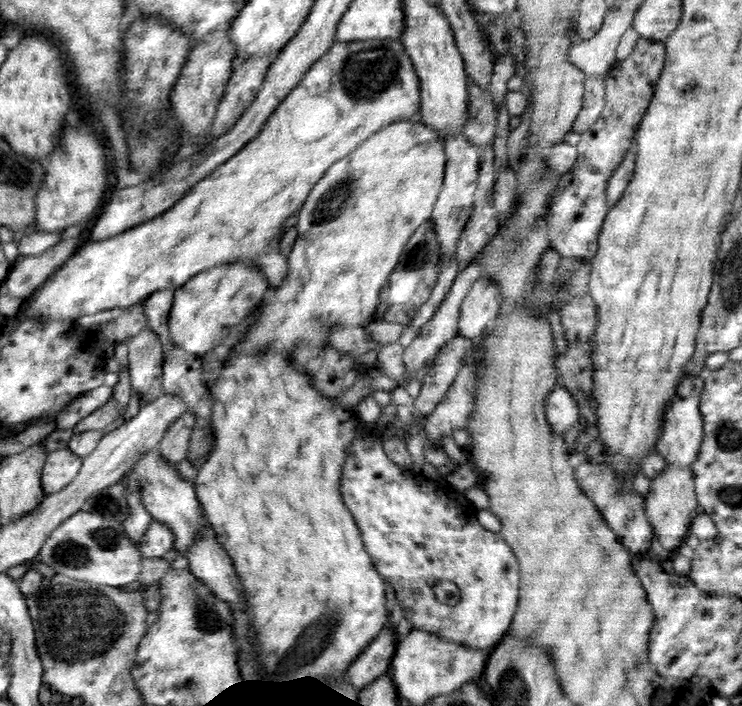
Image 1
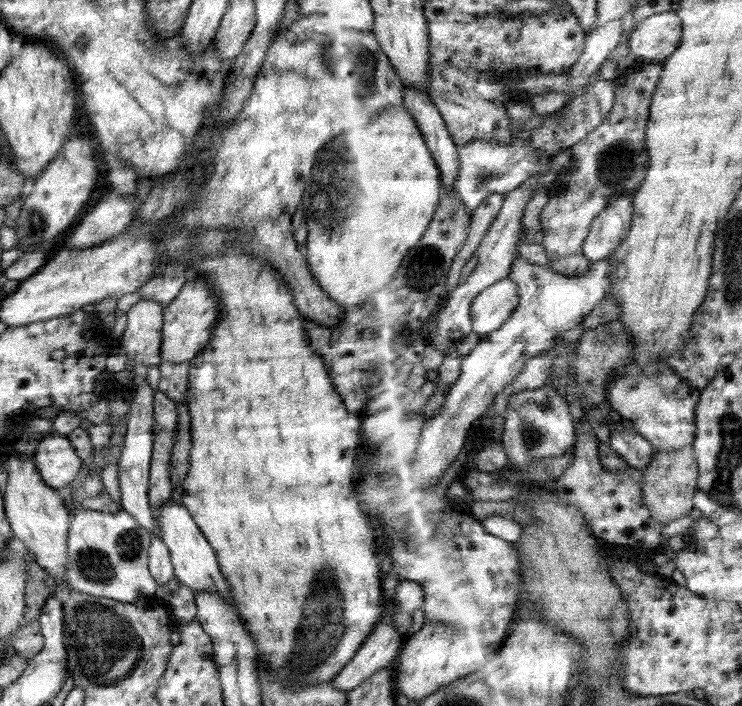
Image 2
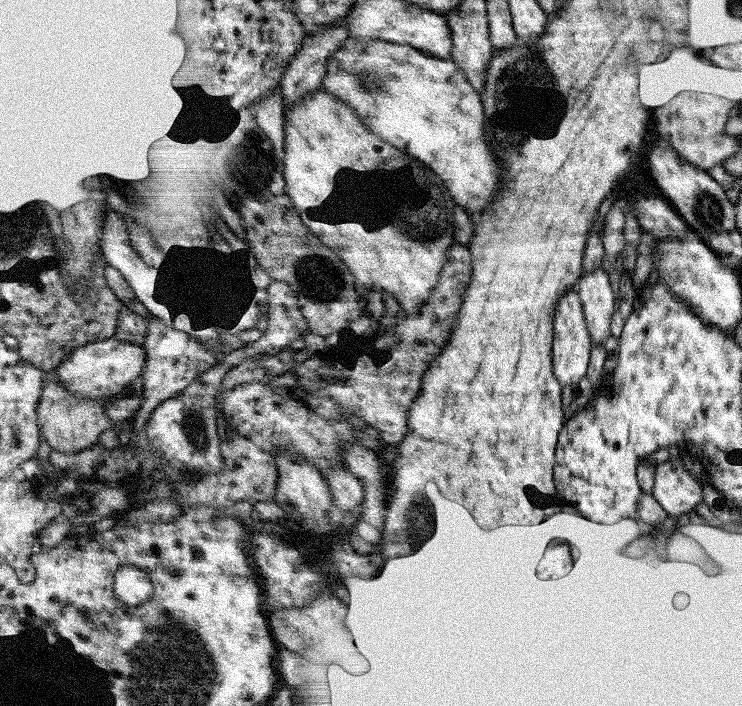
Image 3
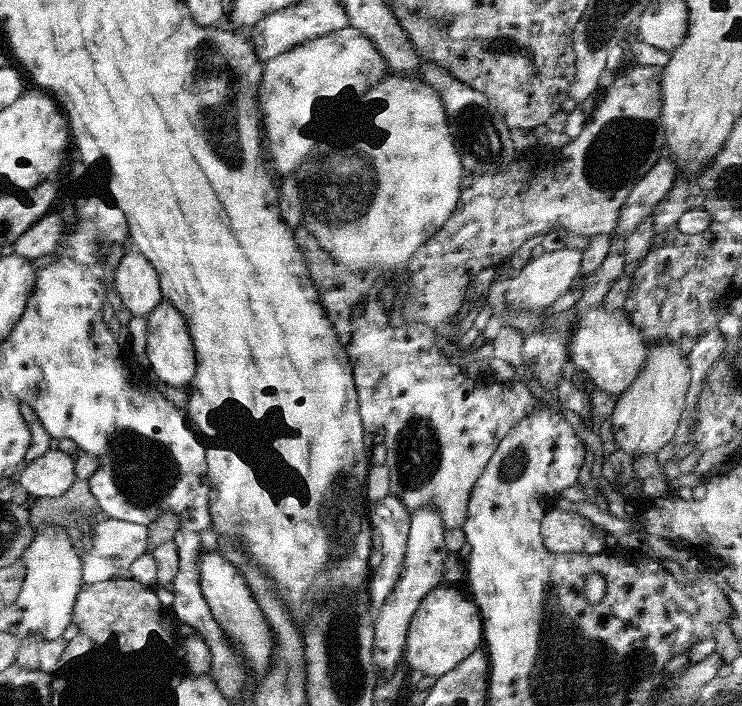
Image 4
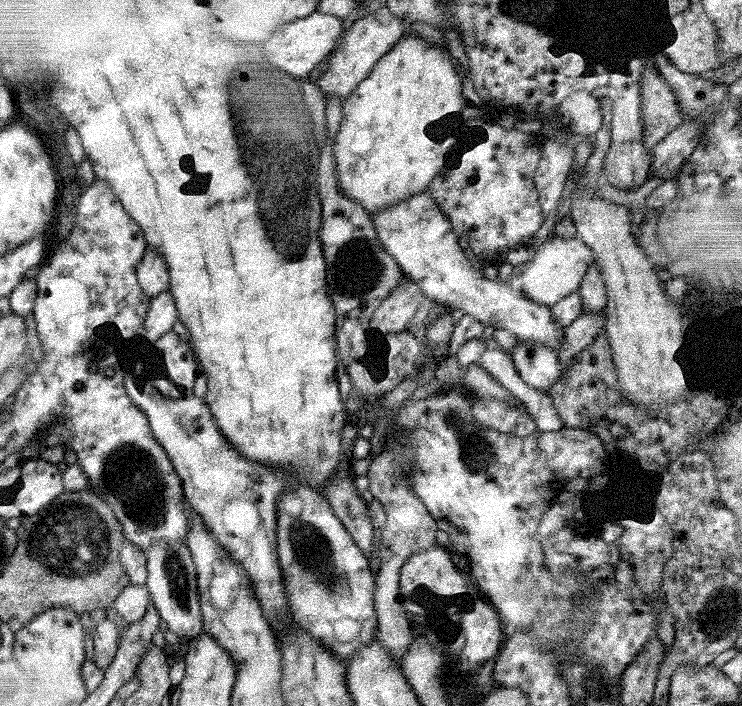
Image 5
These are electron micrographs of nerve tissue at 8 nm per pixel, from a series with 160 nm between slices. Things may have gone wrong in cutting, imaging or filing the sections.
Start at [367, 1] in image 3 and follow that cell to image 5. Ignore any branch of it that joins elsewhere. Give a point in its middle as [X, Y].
[297, 47]

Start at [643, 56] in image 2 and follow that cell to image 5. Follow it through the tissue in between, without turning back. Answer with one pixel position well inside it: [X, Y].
[688, 41]

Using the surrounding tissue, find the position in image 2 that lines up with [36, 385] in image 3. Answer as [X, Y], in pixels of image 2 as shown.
[702, 416]

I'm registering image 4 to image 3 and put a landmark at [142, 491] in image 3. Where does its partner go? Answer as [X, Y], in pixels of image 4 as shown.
[576, 510]

